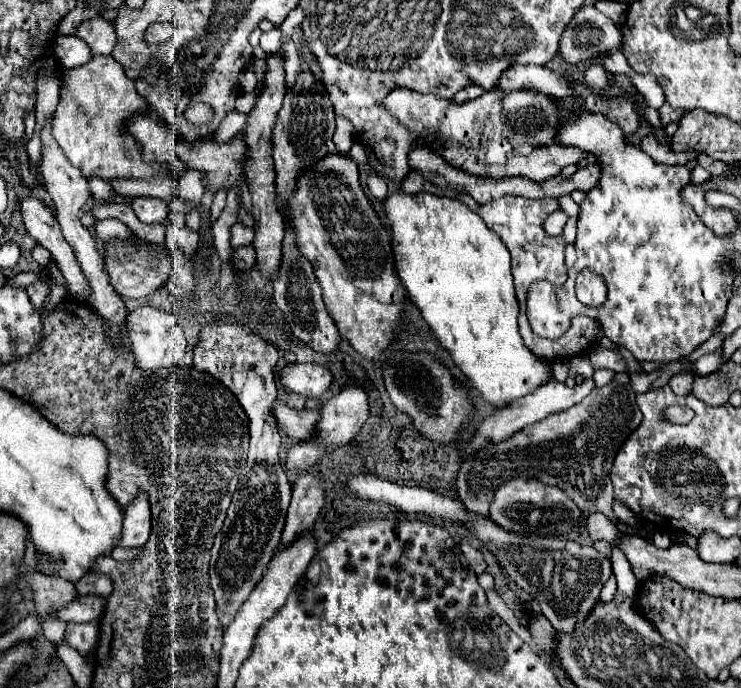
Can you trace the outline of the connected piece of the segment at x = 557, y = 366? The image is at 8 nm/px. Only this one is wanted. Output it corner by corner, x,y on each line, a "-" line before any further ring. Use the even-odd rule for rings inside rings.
555,359
553,361
553,377
557,381
565,381
569,373
569,361
567,359

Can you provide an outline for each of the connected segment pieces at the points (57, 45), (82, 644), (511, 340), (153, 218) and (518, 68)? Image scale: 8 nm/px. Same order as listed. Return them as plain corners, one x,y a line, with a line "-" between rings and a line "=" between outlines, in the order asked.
57,35
55,43
53,43
53,51
55,51
57,61
61,65
65,65
65,69
79,67
91,59
89,45
83,39
73,37
73,35
69,35
69,37
=
99,621
97,623
69,623
63,641
83,655
93,655
99,643
=
403,191
397,193
397,197
387,197
385,199
385,211
387,211
387,219
391,223
391,229
393,229
393,251
395,251
395,267
397,267
397,275
401,277
401,281
405,283
407,287
407,293
409,293
409,299
421,309
421,315
423,319
427,321
427,325
433,329
433,333
437,335
439,343
451,353
453,361
457,363
457,367
469,377
469,381
473,383
473,387
489,401
493,403
495,407
503,407
505,403
509,403
509,399
519,399
521,395
527,395
529,391
537,389
539,385
543,385
547,379
549,379
549,369
547,365
537,359
523,343
521,335
519,335
519,327
517,327
517,299
515,299
515,291
513,291
513,277
511,277
511,257
509,257
509,251
505,247
505,243
497,237
497,233
493,233
485,221
475,213
471,211
463,201
459,199
451,199
451,197
439,197
439,195
433,195
433,193
417,193
415,197
413,195
407,195
=
135,197
131,201
131,207
143,223
163,223
169,213
167,203
157,197
=
513,65
505,75
501,77
499,87
503,91
515,91
515,89
533,89
541,91
553,99
567,99
573,91
569,91
569,83
563,79
563,75
547,69
547,67
525,67
525,65

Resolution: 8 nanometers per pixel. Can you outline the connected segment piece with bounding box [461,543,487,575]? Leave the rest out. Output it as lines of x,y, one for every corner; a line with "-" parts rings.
461,545
461,551
463,551
463,555
467,557
467,561
469,561
469,565
473,567
473,571
477,573
477,575
481,575
481,573
485,573
485,569
487,569
487,563
485,563
485,559
483,559
483,553
479,551
479,549
475,549
475,547
471,547
471,545

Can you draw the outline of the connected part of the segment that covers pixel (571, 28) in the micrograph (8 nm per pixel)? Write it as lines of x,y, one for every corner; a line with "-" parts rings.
593,5
581,7
565,27
559,41
559,55
571,65
597,61
603,53
621,47
619,27

